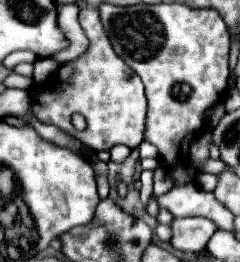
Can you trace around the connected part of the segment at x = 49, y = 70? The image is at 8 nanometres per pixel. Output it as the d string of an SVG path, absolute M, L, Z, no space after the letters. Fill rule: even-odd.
M41 58L35 62L35 72L33 72L33 80L35 84L43 84L49 78L55 76L55 72L59 70L59 64L55 64L51 58Z

